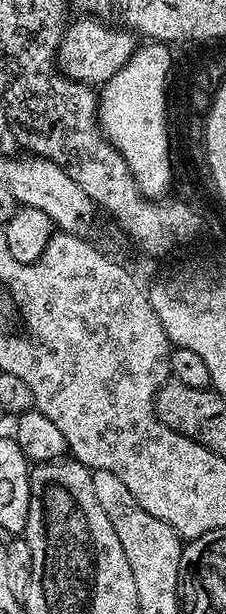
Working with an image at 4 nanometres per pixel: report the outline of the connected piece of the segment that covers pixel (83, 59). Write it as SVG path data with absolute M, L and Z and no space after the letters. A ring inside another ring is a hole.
M80 16L80 19L69 21L60 46L56 49L56 64L59 73L65 78L76 82L85 82L87 86L95 87L102 84L130 60L138 45L137 35L130 30L117 28L101 19L91 16Z

